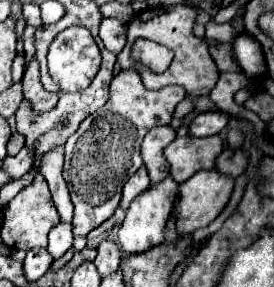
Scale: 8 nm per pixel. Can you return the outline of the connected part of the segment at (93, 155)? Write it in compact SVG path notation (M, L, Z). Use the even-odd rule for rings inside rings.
M136 69L120 71L112 79L108 103L96 111L96 115L86 117L80 129L66 141L64 179L68 179L74 203L74 237L86 237L92 229L114 215L124 183L142 167L140 145L144 135L156 125L168 125L176 105L184 97L186 91L182 87L164 87L158 91L146 89Z

